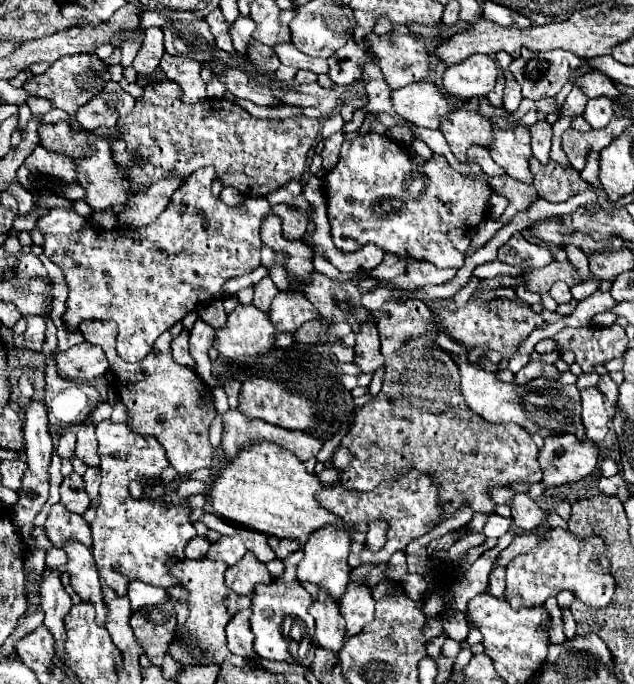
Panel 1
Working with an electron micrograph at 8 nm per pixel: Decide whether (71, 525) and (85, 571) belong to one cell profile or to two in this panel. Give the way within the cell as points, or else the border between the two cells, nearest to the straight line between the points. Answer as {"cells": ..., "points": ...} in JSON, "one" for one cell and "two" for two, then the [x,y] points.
{"cells":"two","points":[[61,549],[62,543],[67,542],[68,539],[76,540],[78,541],[78,543],[83,543],[86,547],[91,548]]}

